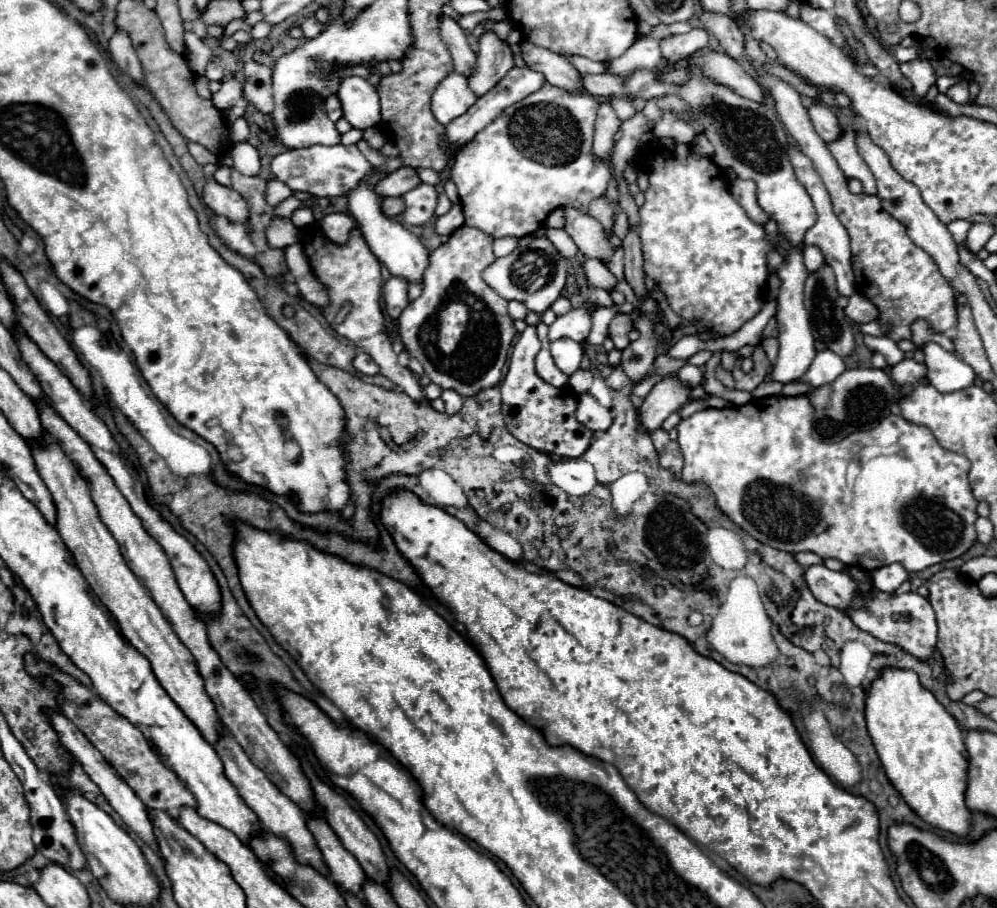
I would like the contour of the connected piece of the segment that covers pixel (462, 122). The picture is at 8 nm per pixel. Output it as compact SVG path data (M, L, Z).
M513 67L513 69L497 83L497 87L493 87L493 91L487 91L483 97L477 99L477 103L475 103L465 115L457 117L455 121L451 121L451 123L447 125L443 141L445 141L445 143L451 143L451 145L465 145L465 143L469 143L481 129L485 129L495 117L499 117L505 107L509 107L509 105L513 105L513 103L525 99L527 95L531 95L531 93L537 91L537 89L541 89L543 85L545 85L545 75L541 75L539 71L533 71L533 69L529 69L529 67L523 67L523 69Z

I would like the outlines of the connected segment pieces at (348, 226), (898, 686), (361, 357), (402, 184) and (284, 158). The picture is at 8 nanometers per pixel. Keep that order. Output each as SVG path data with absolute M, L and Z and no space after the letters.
M331 213L331 215L325 215L319 221L319 227L331 241L345 243L349 233L351 233L351 229L355 227L355 221L345 213Z
M883 667L867 689L865 719L883 769L907 805L929 825L965 837L971 825L965 807L969 755L957 721L921 685L919 675L909 669Z
M359 353L359 355L355 357L355 369L357 369L359 373L369 373L369 375L373 375L373 373L377 373L377 363L375 363L373 359L369 359L365 353Z
M401 167L395 173L391 173L385 179L381 179L375 189L377 189L377 193L381 197L401 197L407 191L411 191L413 187L417 187L419 183L421 183L421 179L417 175L417 169Z
M313 145L305 149L289 149L271 161L271 171L279 181L283 181L291 191L311 193L315 197L337 197L351 191L361 179L373 175L373 167L357 145Z

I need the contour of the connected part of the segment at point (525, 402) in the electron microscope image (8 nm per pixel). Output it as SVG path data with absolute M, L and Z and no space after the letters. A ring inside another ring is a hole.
M529 325L519 335L513 347L513 353L509 359L509 371L501 385L501 413L503 413L505 425L513 437L517 437L521 443L537 451L557 453L561 457L581 457L591 445L593 431L589 431L585 425L577 423L575 419L575 409L577 409L575 393L569 387L557 389L545 383L537 375L535 355L539 353L539 349L541 349L541 341L537 337L537 327ZM573 397L575 397L575 403L573 403Z

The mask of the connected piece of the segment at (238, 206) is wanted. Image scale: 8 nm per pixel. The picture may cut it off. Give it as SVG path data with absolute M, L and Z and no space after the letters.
M207 179L203 189L203 203L217 215L223 215L237 223L247 223L249 209L245 199L231 187L219 185L215 179Z

